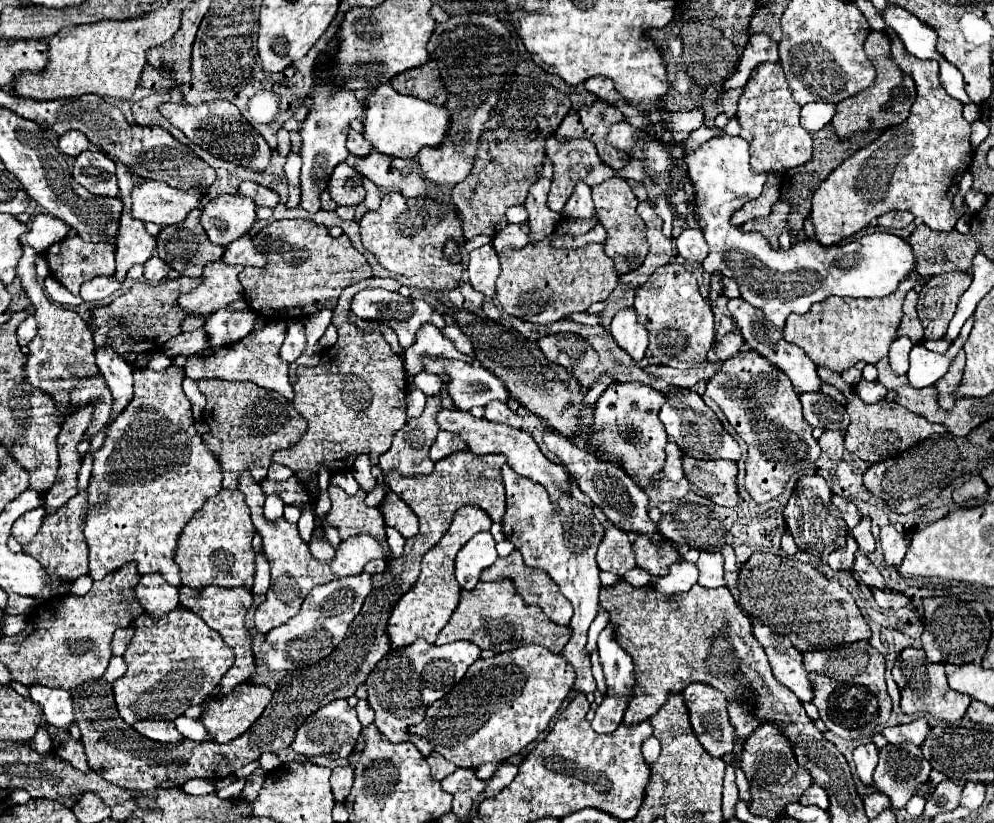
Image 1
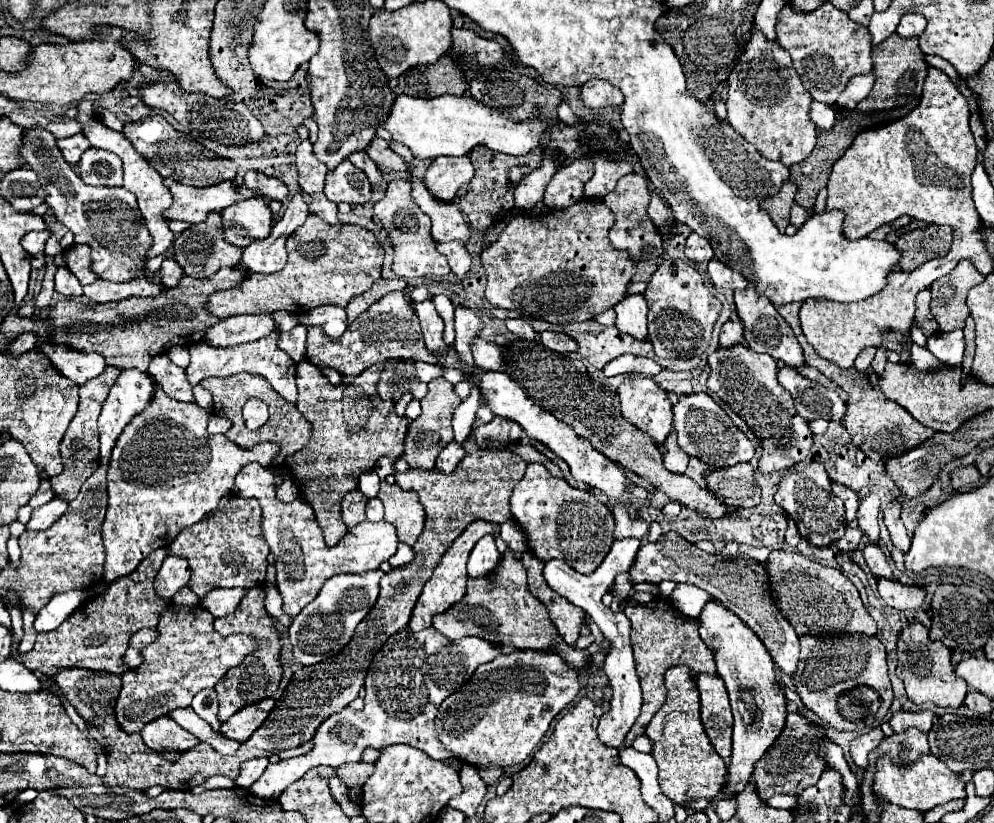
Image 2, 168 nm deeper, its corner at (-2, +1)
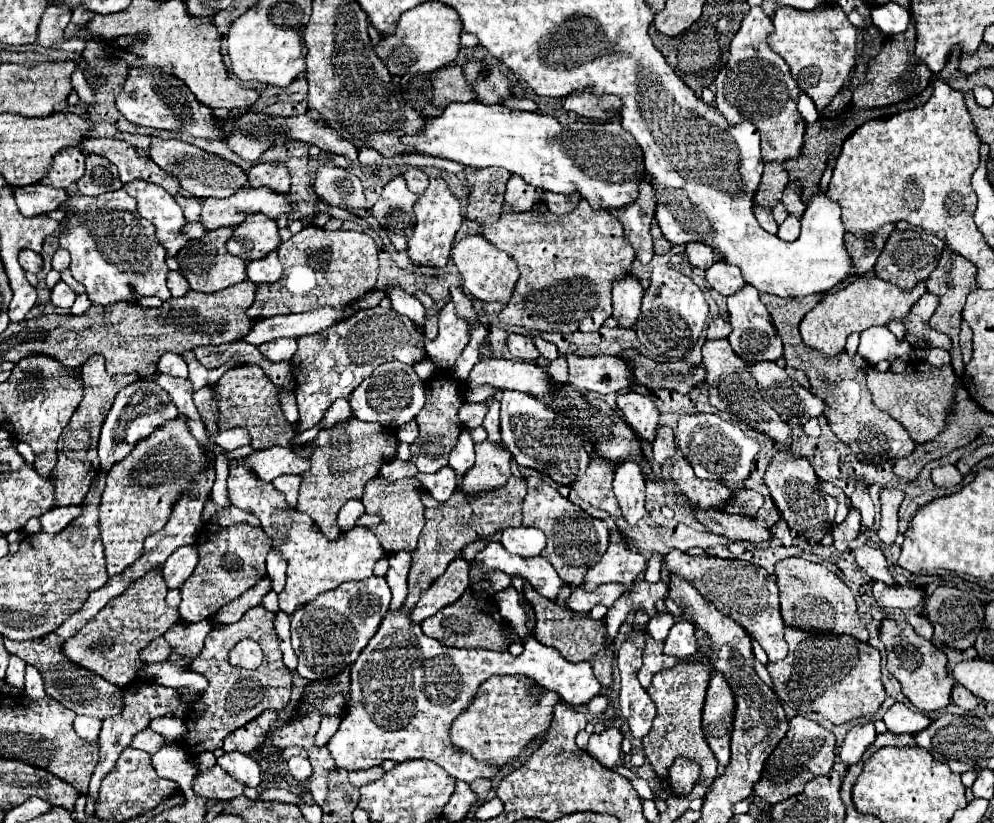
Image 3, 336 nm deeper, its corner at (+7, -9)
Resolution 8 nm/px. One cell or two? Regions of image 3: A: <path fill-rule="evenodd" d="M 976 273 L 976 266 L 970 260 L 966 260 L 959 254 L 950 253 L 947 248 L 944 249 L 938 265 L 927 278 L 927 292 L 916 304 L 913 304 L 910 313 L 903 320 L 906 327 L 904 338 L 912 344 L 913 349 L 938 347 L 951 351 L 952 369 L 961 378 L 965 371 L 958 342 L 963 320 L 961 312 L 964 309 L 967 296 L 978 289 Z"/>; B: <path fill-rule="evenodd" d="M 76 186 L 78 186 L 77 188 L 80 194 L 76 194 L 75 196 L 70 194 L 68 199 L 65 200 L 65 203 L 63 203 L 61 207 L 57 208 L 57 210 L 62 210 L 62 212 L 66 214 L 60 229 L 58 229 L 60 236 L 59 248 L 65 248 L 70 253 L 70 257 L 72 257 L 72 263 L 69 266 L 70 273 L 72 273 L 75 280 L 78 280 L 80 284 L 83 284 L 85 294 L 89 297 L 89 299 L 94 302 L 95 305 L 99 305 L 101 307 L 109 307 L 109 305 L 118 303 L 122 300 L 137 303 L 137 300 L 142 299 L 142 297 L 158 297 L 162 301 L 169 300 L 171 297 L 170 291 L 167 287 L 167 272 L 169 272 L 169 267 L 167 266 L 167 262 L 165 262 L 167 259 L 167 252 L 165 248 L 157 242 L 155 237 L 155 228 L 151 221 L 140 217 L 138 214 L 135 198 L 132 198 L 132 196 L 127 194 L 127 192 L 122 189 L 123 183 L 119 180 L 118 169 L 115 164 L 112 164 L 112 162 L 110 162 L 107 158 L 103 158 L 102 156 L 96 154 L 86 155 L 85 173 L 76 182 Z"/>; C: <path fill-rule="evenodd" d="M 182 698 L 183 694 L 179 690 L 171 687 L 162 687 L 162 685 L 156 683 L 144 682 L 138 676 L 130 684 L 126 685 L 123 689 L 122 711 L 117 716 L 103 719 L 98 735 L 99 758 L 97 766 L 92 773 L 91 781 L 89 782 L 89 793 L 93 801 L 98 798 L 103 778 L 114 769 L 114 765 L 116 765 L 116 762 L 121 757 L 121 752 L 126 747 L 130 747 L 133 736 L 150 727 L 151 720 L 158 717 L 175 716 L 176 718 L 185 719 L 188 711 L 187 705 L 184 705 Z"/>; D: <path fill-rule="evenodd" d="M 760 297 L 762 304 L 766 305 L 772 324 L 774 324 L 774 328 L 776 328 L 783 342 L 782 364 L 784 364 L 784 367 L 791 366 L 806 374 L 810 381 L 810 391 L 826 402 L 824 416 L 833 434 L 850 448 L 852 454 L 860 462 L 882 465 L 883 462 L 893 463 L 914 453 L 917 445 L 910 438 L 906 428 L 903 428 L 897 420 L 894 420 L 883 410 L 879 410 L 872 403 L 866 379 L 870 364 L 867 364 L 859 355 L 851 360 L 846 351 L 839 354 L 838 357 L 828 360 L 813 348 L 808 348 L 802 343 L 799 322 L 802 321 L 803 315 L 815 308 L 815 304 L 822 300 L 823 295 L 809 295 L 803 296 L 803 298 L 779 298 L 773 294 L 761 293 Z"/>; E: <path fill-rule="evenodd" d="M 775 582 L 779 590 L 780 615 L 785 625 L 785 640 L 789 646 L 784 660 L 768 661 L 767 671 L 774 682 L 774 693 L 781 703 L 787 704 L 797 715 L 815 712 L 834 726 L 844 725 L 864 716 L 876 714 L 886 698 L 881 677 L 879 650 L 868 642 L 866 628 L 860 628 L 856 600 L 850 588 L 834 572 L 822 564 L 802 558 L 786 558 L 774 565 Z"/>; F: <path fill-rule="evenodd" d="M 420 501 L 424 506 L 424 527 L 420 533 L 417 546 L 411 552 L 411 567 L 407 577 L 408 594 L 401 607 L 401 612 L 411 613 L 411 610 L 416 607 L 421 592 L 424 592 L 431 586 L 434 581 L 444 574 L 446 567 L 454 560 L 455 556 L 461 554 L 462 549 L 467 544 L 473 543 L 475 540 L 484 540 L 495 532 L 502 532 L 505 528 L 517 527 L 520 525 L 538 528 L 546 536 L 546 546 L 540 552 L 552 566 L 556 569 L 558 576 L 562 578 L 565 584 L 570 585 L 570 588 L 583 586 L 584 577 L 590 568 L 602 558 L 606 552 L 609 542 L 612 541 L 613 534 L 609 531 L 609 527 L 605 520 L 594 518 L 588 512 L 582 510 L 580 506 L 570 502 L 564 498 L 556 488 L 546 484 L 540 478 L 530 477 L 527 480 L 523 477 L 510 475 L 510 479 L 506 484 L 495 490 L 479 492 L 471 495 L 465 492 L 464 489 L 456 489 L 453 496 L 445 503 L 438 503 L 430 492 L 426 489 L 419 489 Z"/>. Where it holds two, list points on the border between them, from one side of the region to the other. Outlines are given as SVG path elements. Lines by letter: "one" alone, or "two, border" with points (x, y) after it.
A: two, border (927, 292), (931, 292), (938, 299), (928, 324), (947, 337), (951, 350)
B: two, border (121, 189), (105, 191), (96, 196), (80, 194)
C: one
D: one
E: two, border (785, 627), (796, 627), (817, 633), (849, 634), (866, 643)
F: two, border (526, 480), (526, 493), (521, 503), (522, 524)

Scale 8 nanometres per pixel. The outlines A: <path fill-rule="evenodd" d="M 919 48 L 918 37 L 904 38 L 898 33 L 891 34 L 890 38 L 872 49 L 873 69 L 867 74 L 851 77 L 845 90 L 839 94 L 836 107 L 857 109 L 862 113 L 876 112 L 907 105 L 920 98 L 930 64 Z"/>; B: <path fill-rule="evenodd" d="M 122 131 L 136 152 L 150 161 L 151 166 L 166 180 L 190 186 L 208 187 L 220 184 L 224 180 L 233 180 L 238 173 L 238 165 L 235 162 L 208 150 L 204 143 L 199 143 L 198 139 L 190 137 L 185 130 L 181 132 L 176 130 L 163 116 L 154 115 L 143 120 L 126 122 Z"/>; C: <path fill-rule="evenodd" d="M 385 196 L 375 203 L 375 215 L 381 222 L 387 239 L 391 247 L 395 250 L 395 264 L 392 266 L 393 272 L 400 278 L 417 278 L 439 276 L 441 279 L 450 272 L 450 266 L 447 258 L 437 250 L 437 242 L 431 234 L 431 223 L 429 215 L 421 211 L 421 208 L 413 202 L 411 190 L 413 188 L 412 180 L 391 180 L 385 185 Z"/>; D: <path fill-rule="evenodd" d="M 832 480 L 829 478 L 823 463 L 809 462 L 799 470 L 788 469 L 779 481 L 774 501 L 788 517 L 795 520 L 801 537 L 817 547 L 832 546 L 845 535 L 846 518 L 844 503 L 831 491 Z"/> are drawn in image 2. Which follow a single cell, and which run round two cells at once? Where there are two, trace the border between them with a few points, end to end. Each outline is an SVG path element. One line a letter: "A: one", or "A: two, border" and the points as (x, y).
A: two, border (873, 68), (875, 78), (872, 87), (856, 108)
B: one
C: one
D: one

